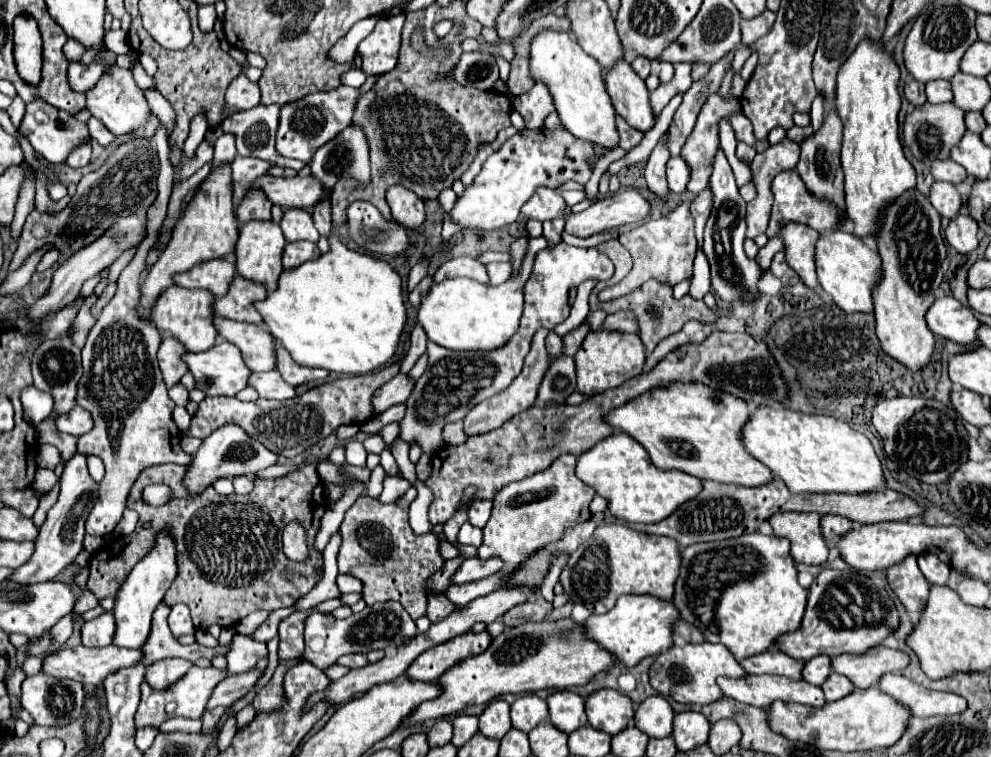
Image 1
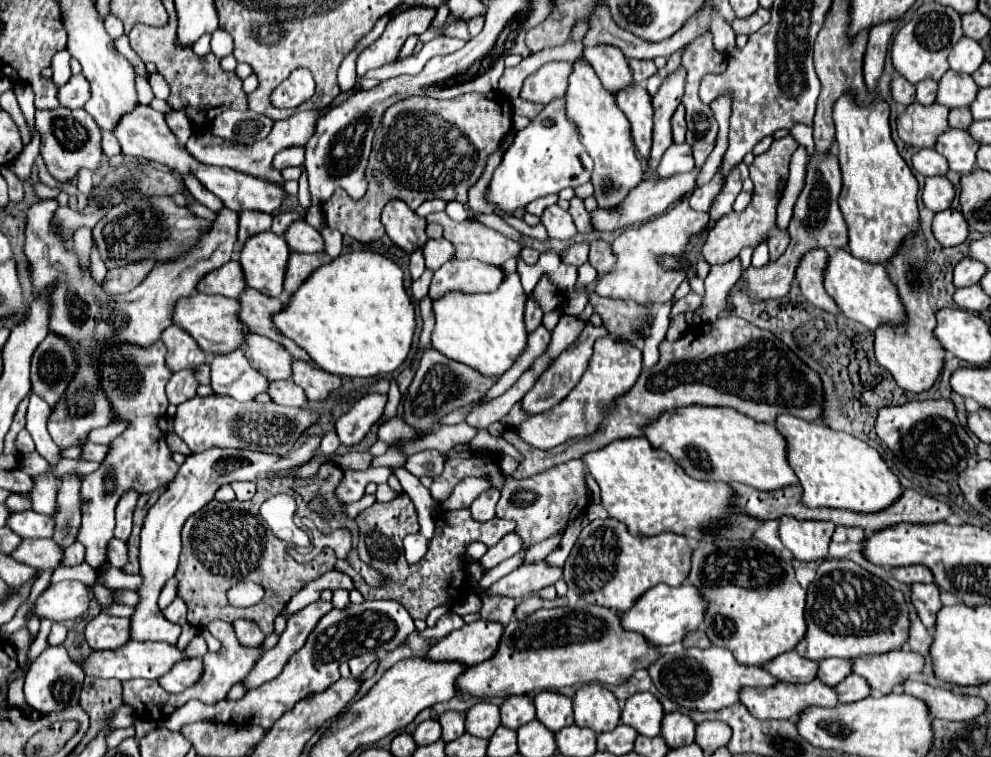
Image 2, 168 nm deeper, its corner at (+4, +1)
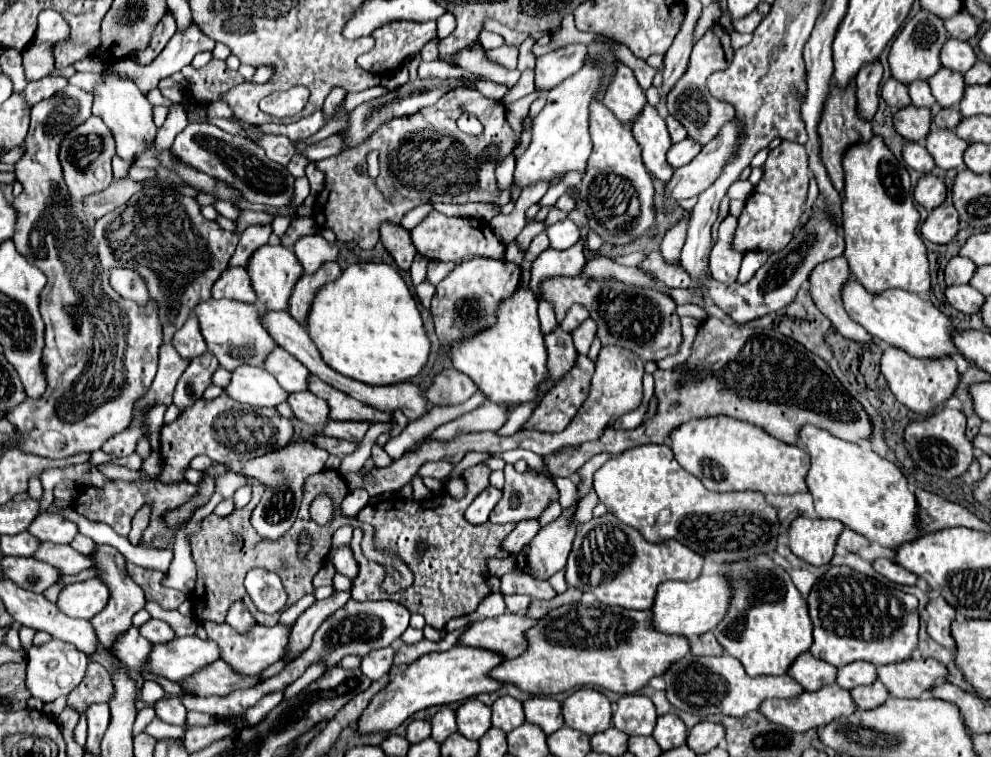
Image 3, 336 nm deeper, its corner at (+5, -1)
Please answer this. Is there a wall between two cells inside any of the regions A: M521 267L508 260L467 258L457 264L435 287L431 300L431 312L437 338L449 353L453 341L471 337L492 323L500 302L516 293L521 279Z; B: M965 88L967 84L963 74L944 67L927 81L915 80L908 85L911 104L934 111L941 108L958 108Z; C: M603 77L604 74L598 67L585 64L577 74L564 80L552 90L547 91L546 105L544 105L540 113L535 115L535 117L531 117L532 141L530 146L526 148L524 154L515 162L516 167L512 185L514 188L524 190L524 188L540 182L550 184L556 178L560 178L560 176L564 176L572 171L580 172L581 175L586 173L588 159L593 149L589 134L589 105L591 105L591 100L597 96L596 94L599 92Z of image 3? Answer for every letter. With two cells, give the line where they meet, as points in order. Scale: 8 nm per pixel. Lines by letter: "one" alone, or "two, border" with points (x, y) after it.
A: one
B: two, border (927, 80), (932, 94), (938, 108)
C: one

